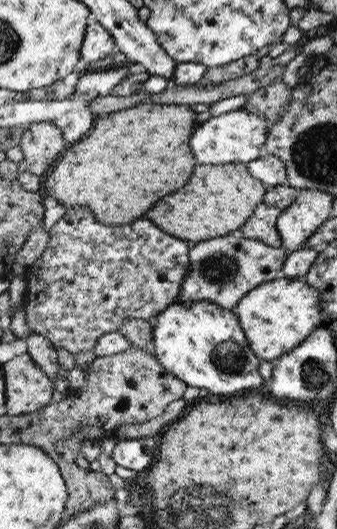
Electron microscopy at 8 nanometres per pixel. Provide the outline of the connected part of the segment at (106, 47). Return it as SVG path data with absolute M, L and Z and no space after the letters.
M93 17L88 23L86 38L83 40L84 60L93 66L100 59L113 55L114 51L114 37Z

